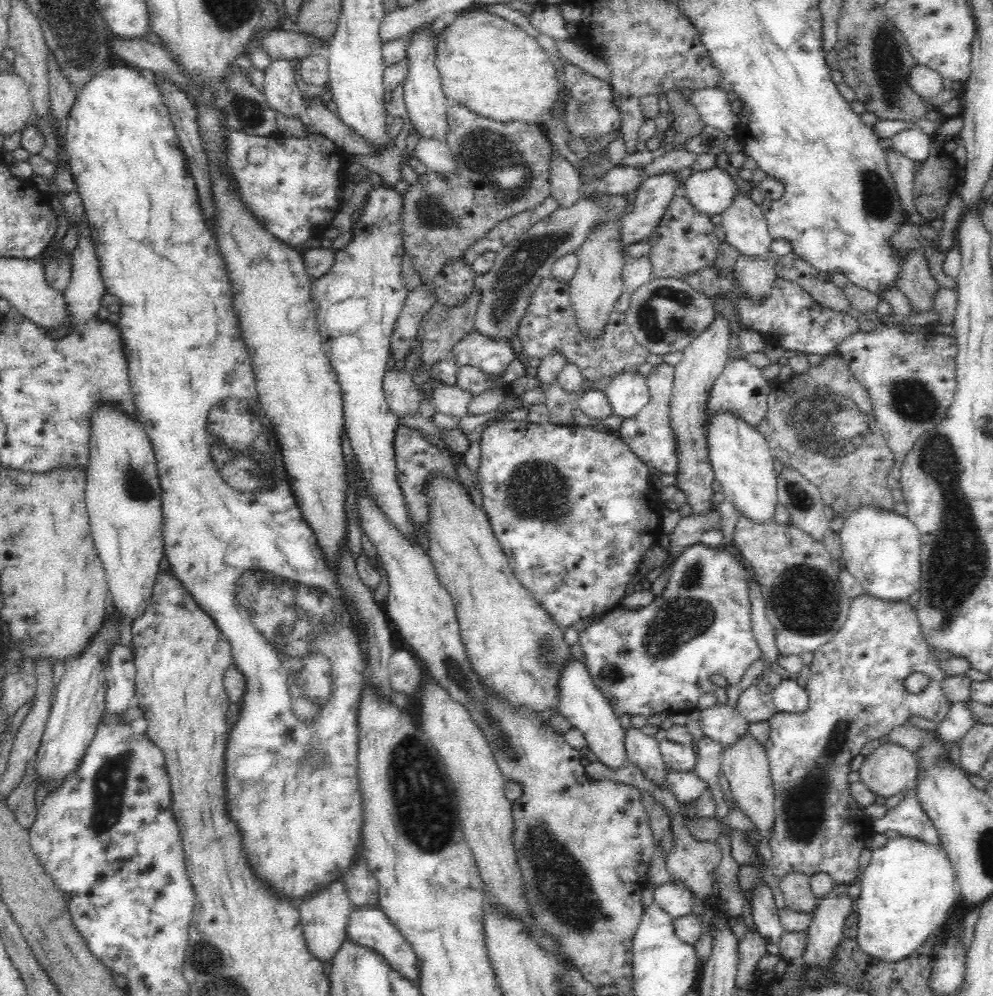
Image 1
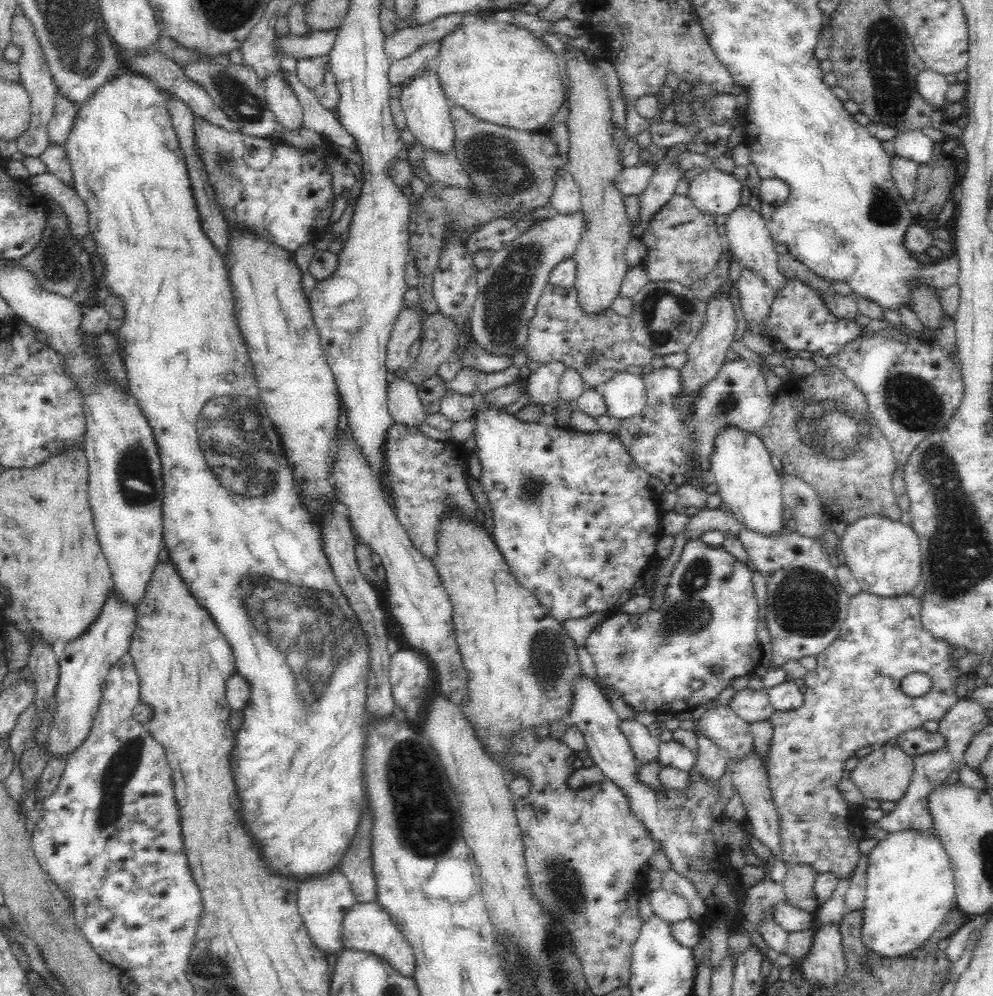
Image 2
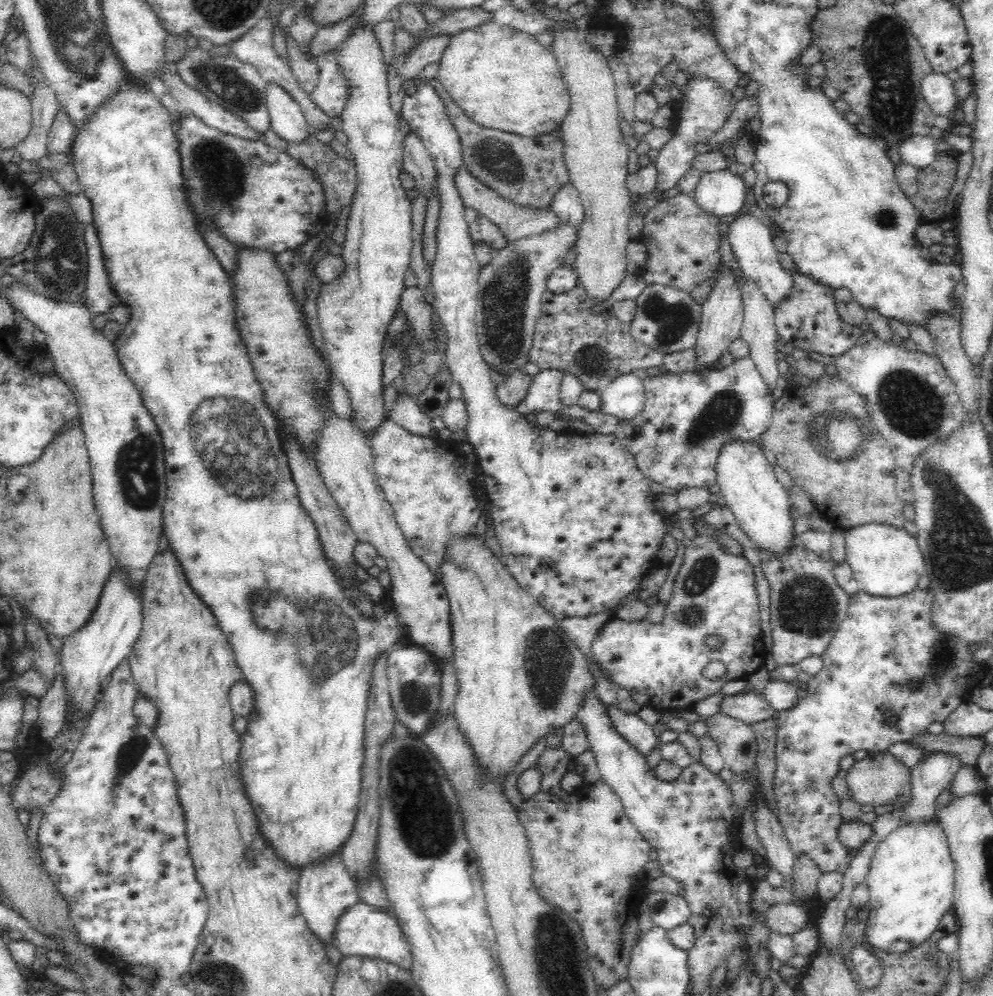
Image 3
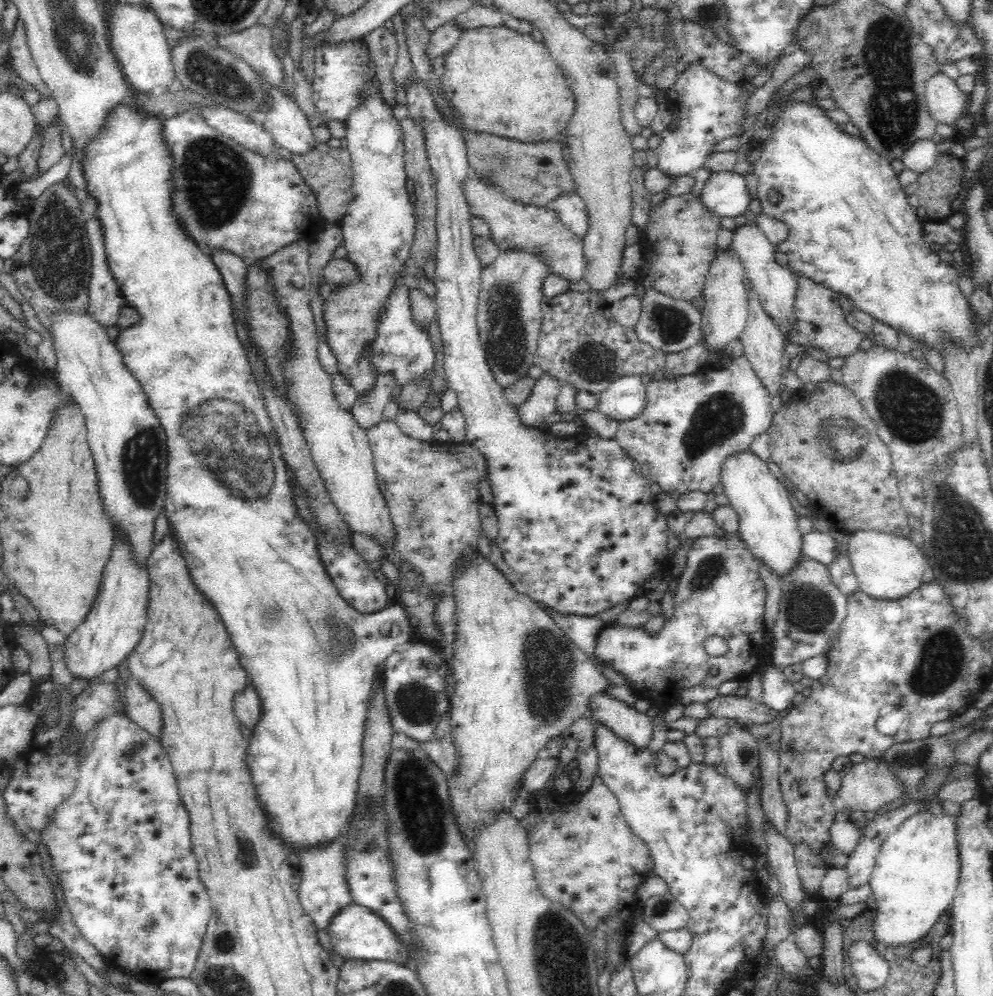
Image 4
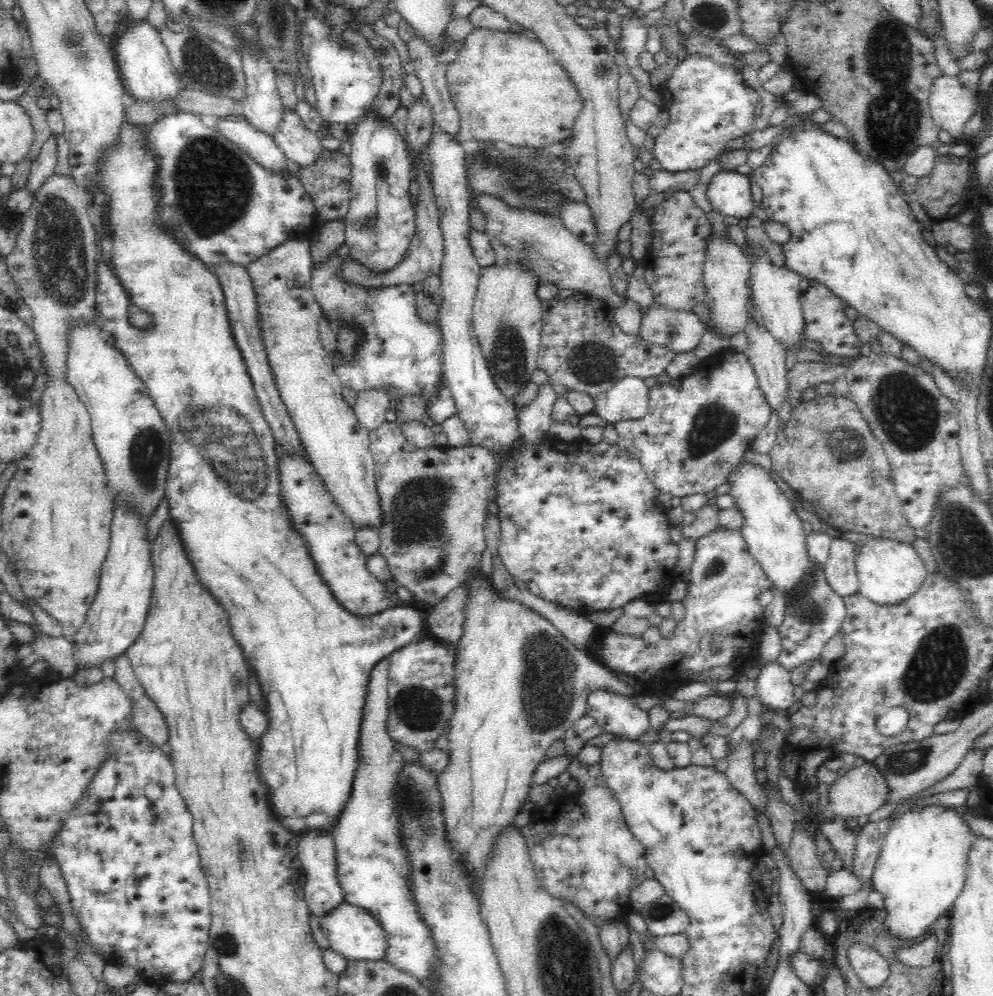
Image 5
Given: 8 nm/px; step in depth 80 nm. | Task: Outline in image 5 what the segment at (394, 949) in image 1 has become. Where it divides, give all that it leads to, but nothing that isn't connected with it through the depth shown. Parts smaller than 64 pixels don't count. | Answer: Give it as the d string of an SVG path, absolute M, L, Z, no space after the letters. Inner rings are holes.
M344 901L320 916L319 923L324 936L328 938L329 948L349 961L380 960L386 952L386 931L365 908Z

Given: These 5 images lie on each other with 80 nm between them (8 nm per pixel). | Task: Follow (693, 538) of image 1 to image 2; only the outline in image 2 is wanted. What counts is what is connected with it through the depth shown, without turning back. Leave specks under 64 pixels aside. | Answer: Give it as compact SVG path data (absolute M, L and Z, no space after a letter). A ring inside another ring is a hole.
M720 506L715 509L702 508L698 514L690 517L683 534L688 539L701 538L710 530L720 530L724 535L739 536L742 527L732 512L724 511Z

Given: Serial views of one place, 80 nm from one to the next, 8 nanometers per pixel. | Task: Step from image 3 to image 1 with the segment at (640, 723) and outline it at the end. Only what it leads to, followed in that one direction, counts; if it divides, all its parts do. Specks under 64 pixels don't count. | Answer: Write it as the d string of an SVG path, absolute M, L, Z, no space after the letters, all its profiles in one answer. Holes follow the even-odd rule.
M632 724L624 728L624 732L629 764L640 768L652 783L667 787L668 769L664 765L656 737L646 735L640 727Z

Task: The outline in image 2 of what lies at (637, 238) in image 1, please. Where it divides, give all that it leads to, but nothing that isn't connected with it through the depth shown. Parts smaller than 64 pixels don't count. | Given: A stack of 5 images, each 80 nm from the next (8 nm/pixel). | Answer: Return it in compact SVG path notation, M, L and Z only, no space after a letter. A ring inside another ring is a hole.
M674 144L673 146L666 147L666 154L660 158L660 160L657 160L653 164L655 165L655 171L652 175L652 178L650 179L650 182L648 183L647 189L642 191L642 194L639 196L640 200L640 222L638 224L634 224L633 227L631 227L631 236L633 238L639 238L641 234L644 234L644 230L648 228L648 220L651 220L652 216L654 216L654 212L658 212L662 206L664 206L665 202L668 202L670 198L672 198L672 195L674 194L676 185L678 184L679 180L682 178L684 170L680 168L679 165L679 156L683 155L684 151L690 151L685 150L685 144Z

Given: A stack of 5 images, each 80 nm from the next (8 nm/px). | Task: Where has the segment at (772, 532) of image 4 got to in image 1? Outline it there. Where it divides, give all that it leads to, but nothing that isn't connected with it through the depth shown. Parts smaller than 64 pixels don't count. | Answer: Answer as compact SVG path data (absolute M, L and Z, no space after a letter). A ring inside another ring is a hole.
M722 412L711 418L707 430L708 458L712 465L714 478L720 482L724 500L730 502L740 515L748 517L756 524L766 524L774 521L776 506L779 503L777 497L777 475L774 471L774 458L770 447L764 436L758 432L757 427L752 427L744 422L744 419L737 418L730 412Z

